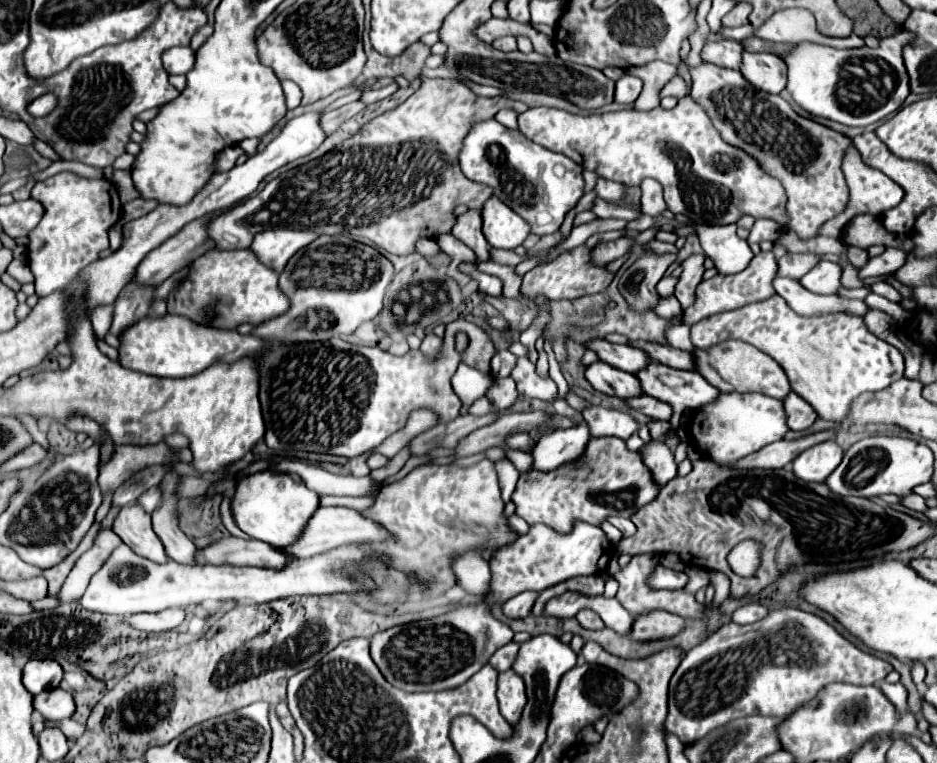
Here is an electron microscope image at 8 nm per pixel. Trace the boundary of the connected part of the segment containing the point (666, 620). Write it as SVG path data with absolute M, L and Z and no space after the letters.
M649 611L635 617L631 627L631 637L637 641L651 641L655 637L673 637L683 629L683 619L667 611Z

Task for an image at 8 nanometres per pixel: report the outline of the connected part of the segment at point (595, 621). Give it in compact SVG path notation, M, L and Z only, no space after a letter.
M583 609L583 611L577 613L575 617L577 617L577 621L579 621L585 629L603 629L603 627L605 627L603 621L601 621L601 617L597 617L597 613L593 613L593 611L589 611L589 609Z

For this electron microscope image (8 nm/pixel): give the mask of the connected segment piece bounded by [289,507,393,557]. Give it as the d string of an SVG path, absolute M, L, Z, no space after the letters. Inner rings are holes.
M319 507L317 513L309 519L309 525L305 527L305 533L301 533L301 541L297 541L297 545L293 545L293 549L289 549L291 553L295 553L295 557L315 557L321 553L327 553L331 549L343 547L343 545L351 545L351 543L381 543L381 541L389 541L393 535L377 525L375 521L371 521L369 517L365 517L363 513L349 509L349 507Z

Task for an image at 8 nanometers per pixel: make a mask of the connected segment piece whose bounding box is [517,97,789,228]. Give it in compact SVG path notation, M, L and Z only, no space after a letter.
M691 97L679 99L677 107L671 111L657 107L651 111L629 109L601 115L573 115L553 107L535 107L521 113L517 121L519 131L531 141L557 153L563 153L575 161L579 155L581 165L585 169L595 171L601 177L621 181L625 187L640 186L643 177L653 177L663 185L665 203L669 211L673 211L675 215L683 213L689 215L693 221L705 225L729 225L735 223L741 215L753 215L755 219L767 217L777 221L781 228L785 228L789 222L789 217L785 213L787 196L781 183L773 181L773 177L769 177L767 173L761 173L757 161L753 161L747 153L741 153L739 149L727 145L717 133L717 129L711 125L711 119L705 113L705 109Z

